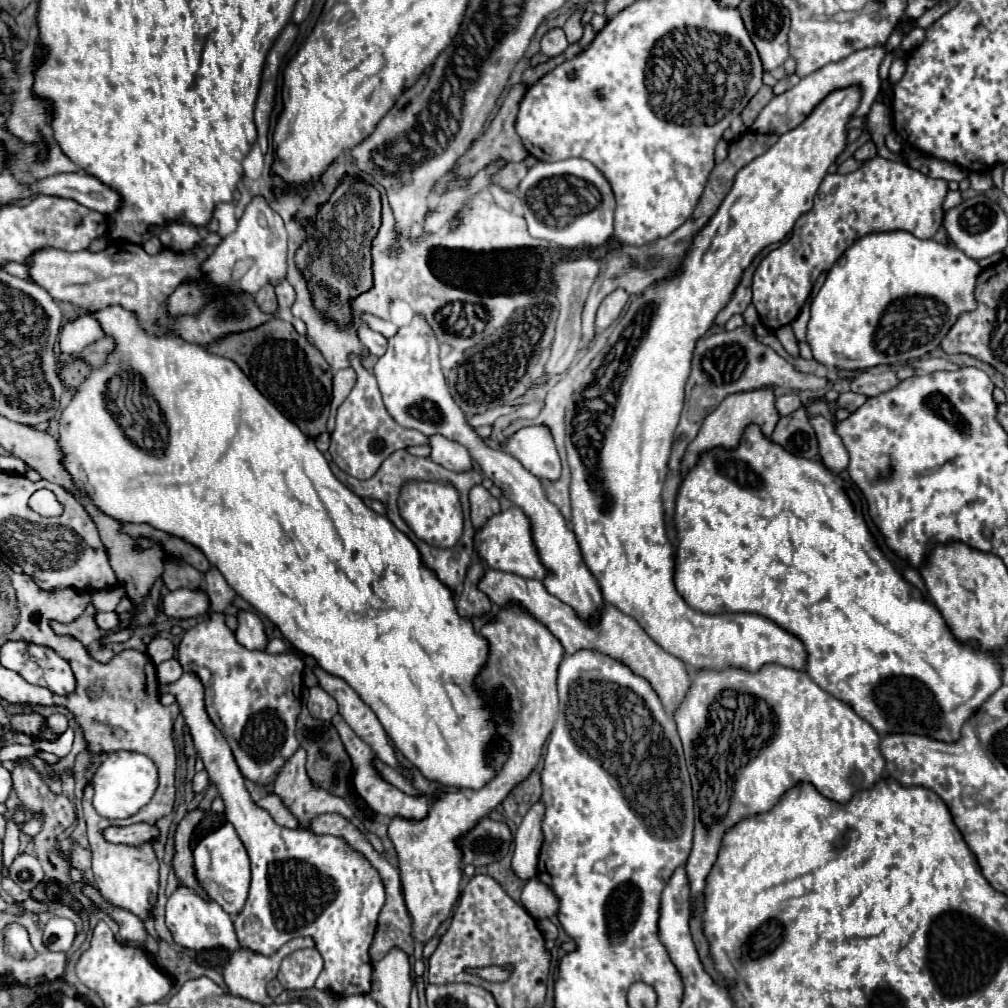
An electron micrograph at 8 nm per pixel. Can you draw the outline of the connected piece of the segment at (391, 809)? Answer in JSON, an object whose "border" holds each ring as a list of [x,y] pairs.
{"border":[[[336,715],[336,717],[332,719],[332,723],[336,725],[336,729],[338,729],[338,733],[340,733],[340,739],[344,741],[344,747],[346,747],[346,751],[348,751],[348,755],[350,755],[354,767],[356,767],[356,775],[354,775],[356,793],[368,803],[368,807],[370,807],[374,813],[380,813],[380,815],[390,817],[390,819],[392,819],[392,817],[400,817],[400,819],[408,819],[408,821],[422,821],[422,819],[426,819],[426,817],[428,817],[428,811],[430,811],[428,799],[426,799],[426,797],[408,797],[408,795],[404,795],[402,791],[398,791],[394,785],[388,785],[388,783],[376,773],[376,769],[372,767],[372,759],[374,759],[372,749],[348,727],[348,723],[346,723],[340,715]]]}

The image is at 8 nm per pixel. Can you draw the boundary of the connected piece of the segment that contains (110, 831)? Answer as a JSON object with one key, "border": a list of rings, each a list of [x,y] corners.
{"border":[[[136,823],[130,827],[108,827],[104,831],[104,837],[112,843],[134,843],[134,845],[154,839],[156,835],[158,835],[158,829],[146,823]]]}

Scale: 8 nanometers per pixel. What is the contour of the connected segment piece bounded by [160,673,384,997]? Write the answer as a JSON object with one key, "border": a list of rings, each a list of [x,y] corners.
{"border":[[[184,673],[174,683],[160,683],[160,693],[172,693],[176,697],[194,739],[196,753],[204,761],[210,781],[216,785],[218,795],[226,805],[224,815],[234,825],[252,861],[250,893],[244,909],[234,917],[240,945],[254,953],[274,955],[276,949],[272,949],[270,943],[312,937],[324,959],[324,969],[314,985],[316,989],[332,991],[340,997],[370,993],[372,963],[368,947],[372,943],[378,913],[384,905],[380,873],[366,855],[354,849],[344,837],[280,827],[266,809],[252,801],[224,735],[206,715],[204,687],[196,675]]]}

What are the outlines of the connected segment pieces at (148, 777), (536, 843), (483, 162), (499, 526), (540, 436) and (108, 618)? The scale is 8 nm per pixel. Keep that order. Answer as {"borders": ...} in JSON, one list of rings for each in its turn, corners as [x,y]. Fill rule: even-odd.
{"borders":[[[[116,751],[102,761],[102,765],[94,773],[94,809],[108,819],[124,819],[134,815],[138,809],[142,809],[150,799],[152,793],[158,787],[158,775],[156,775],[156,765],[132,751]]],[[[538,799],[526,813],[514,837],[516,851],[512,857],[512,867],[516,875],[522,879],[530,879],[536,875],[536,861],[540,855],[540,845],[544,841],[544,833],[542,833],[544,811],[546,811],[546,805],[542,799]]],[[[516,83],[508,91],[508,95],[506,95],[506,99],[504,99],[498,115],[492,119],[492,123],[488,125],[488,129],[476,141],[472,141],[472,145],[468,147],[468,151],[456,161],[456,169],[454,169],[454,177],[456,179],[470,179],[470,177],[474,177],[480,169],[484,169],[486,165],[490,165],[496,159],[522,161],[528,155],[528,151],[524,149],[524,145],[522,145],[522,141],[520,141],[520,137],[518,137],[518,133],[514,129],[516,113],[518,113],[518,107],[520,107],[520,101],[522,101],[524,93],[526,93],[526,85],[524,83]]],[[[510,507],[508,511],[500,511],[500,513],[492,515],[484,523],[484,527],[476,531],[474,549],[476,549],[476,555],[480,559],[484,559],[486,567],[490,567],[490,569],[516,573],[516,575],[526,577],[526,579],[544,579],[546,569],[540,563],[540,557],[538,557],[536,547],[532,543],[530,521],[518,507]]],[[[542,423],[522,427],[516,433],[504,437],[500,441],[500,449],[516,457],[522,463],[522,467],[536,475],[538,479],[546,479],[552,483],[560,479],[562,465],[548,425]]],[[[96,611],[94,619],[96,619],[96,625],[100,629],[104,629],[104,631],[114,631],[118,627],[118,623],[120,623],[116,613],[104,613],[104,611]]]]}

